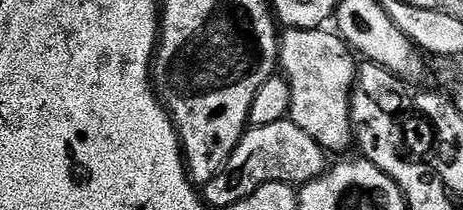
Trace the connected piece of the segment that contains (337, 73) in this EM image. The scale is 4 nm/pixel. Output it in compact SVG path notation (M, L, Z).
M323 26L313 29L286 29L279 42L279 68L291 86L289 119L301 126L301 130L305 130L322 148L327 149L328 153L335 154L345 151L353 144L351 96L356 84L357 56L342 36L326 30Z

